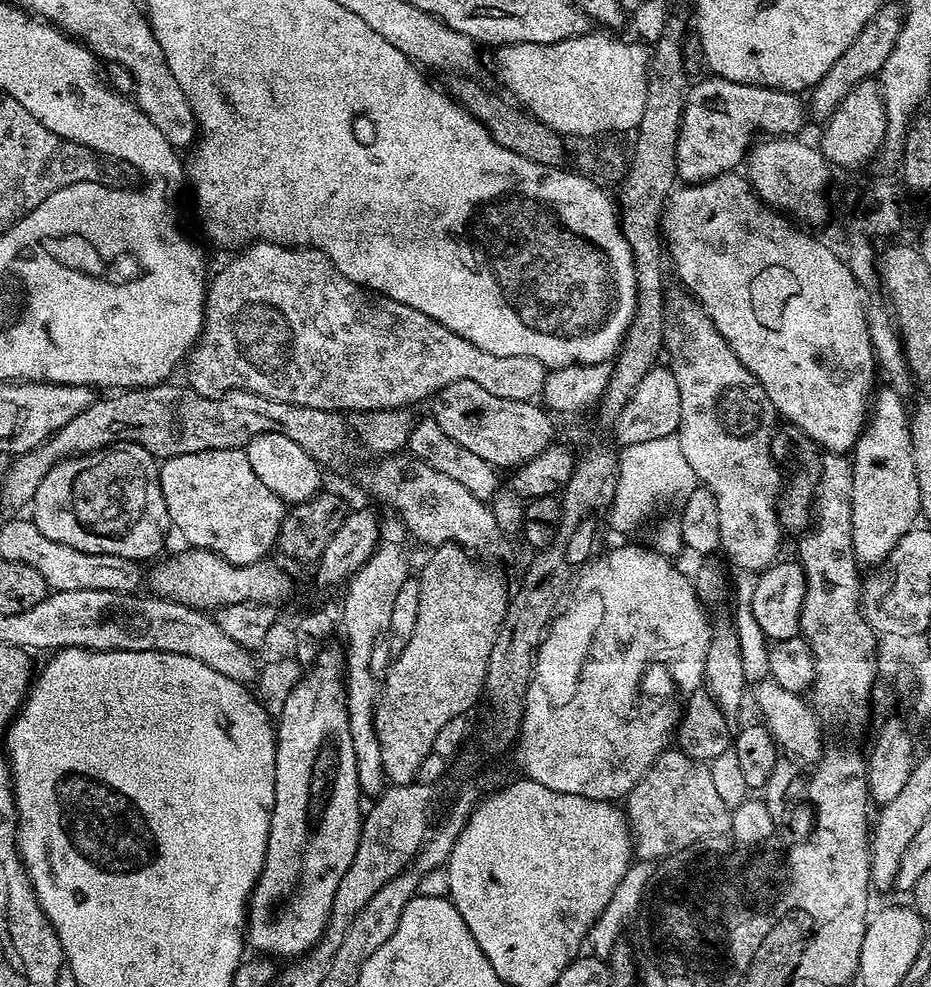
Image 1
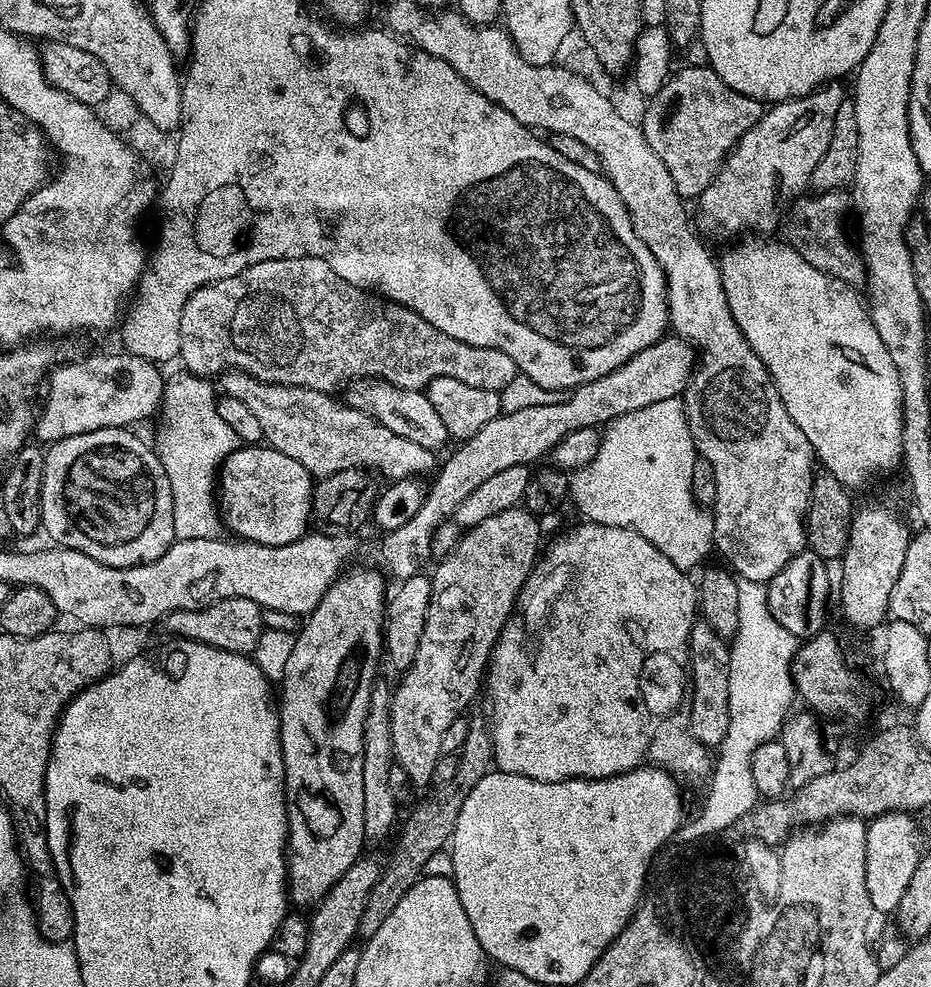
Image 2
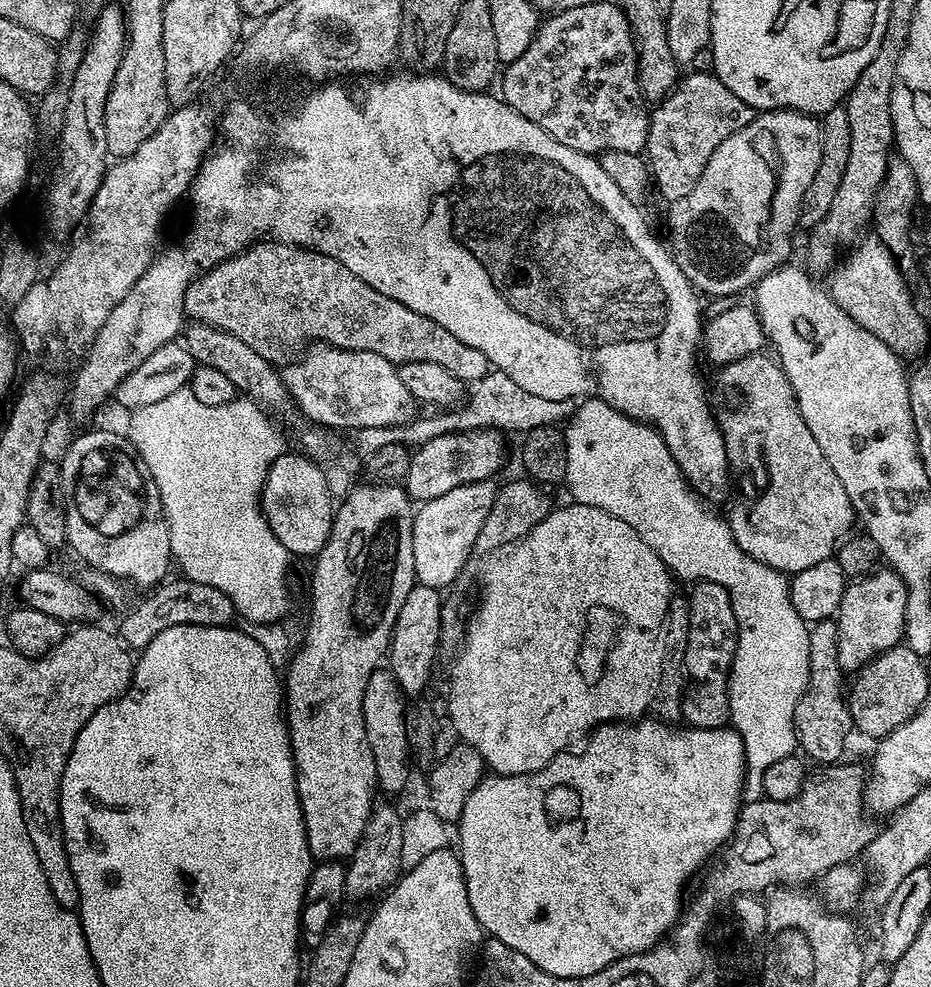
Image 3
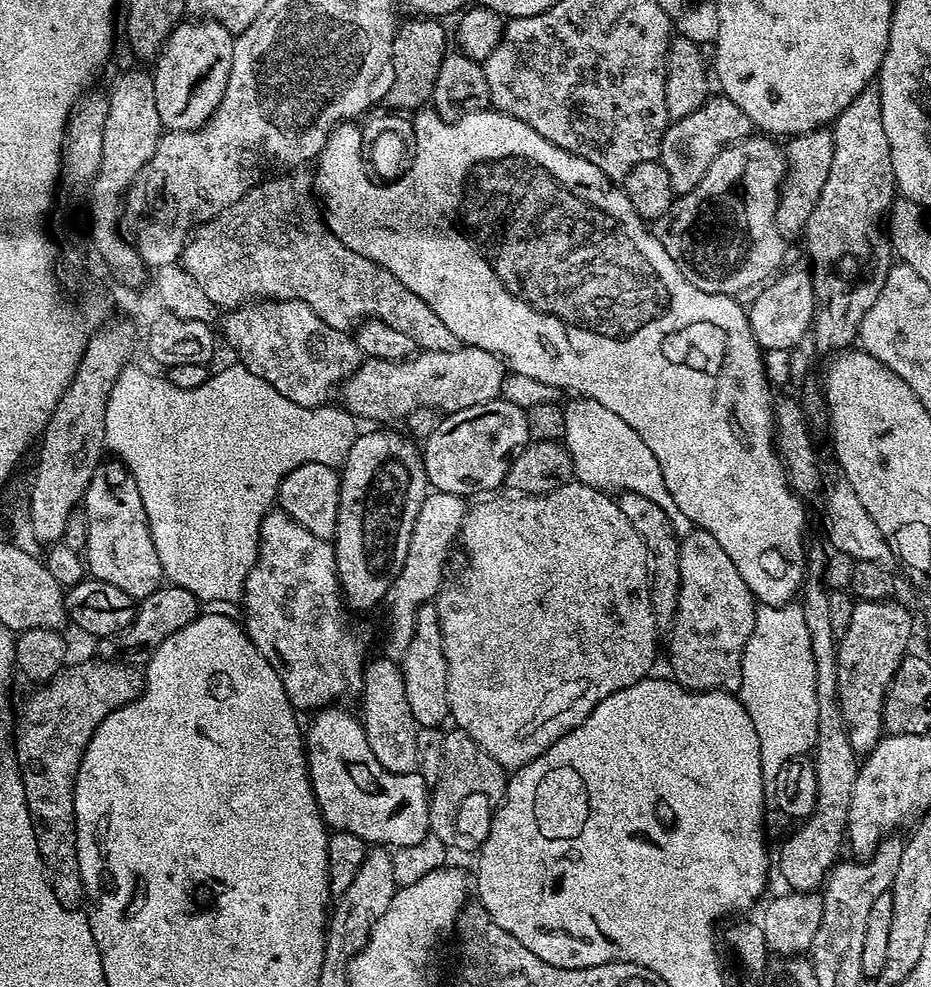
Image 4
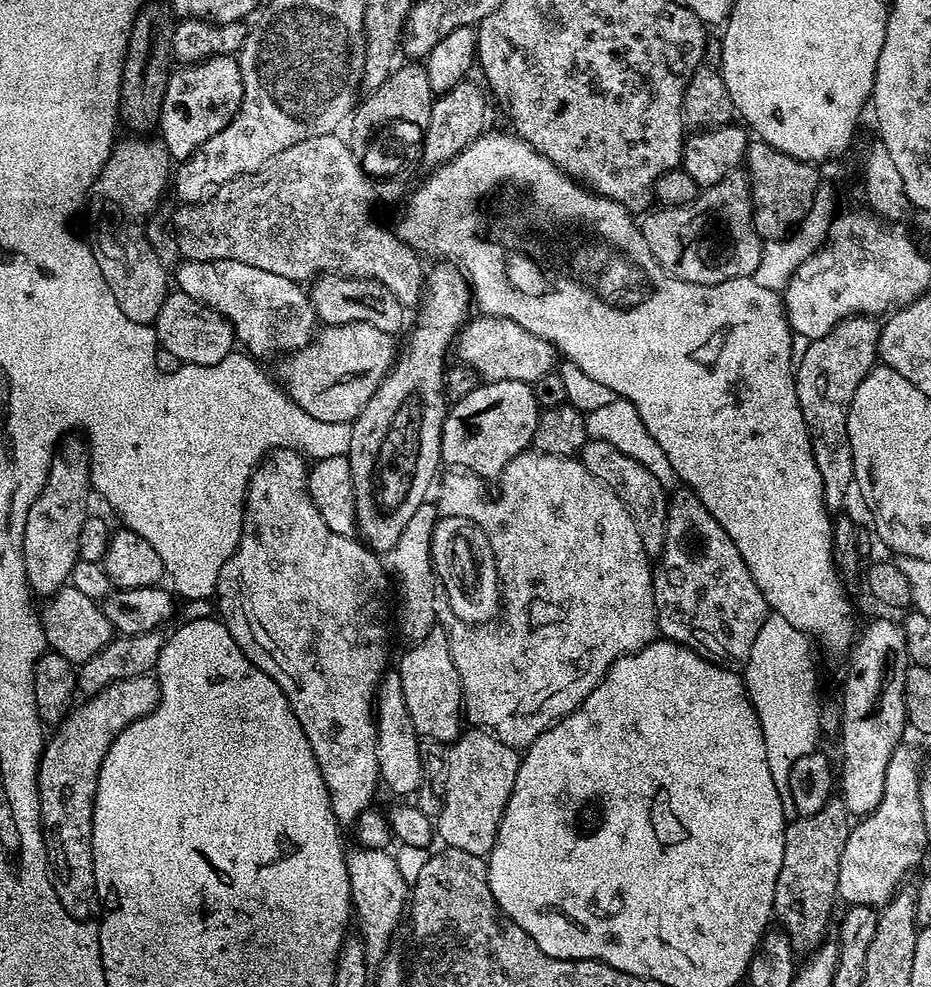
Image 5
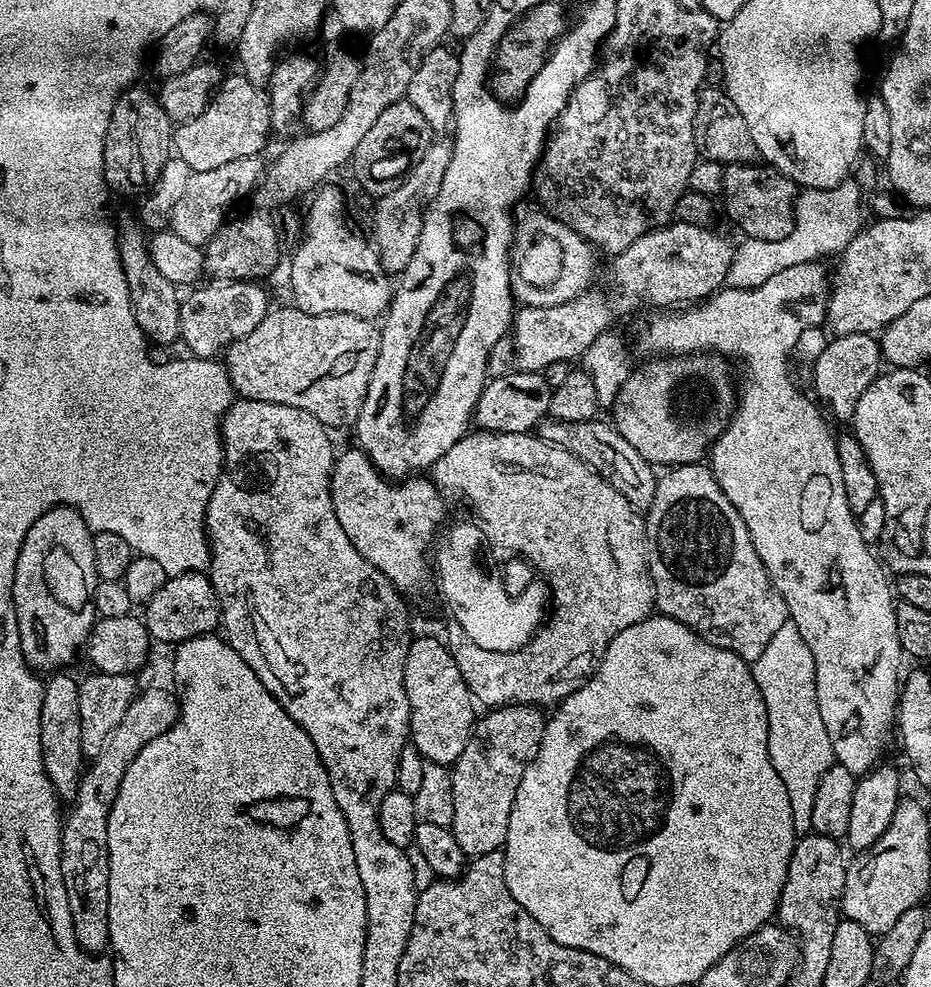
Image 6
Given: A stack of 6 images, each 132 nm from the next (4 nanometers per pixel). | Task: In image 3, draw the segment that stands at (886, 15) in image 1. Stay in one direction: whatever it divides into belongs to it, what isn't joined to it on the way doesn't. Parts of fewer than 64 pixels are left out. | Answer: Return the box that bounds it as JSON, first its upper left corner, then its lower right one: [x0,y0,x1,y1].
[668,108,824,296]

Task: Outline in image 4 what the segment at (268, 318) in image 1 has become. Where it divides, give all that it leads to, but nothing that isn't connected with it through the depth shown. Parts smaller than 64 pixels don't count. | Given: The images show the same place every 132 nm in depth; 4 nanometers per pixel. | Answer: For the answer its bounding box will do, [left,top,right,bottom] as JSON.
[182,170,458,352]

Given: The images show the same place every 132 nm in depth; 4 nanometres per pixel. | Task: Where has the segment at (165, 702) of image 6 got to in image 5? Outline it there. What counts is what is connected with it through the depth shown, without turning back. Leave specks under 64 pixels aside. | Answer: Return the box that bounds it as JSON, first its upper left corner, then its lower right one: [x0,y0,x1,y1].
[38,675,160,921]

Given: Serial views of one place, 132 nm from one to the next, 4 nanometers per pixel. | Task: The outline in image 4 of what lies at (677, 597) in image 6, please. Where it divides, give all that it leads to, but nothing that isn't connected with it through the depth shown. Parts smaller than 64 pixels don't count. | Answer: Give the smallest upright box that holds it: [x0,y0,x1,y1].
[667,530,758,692]

